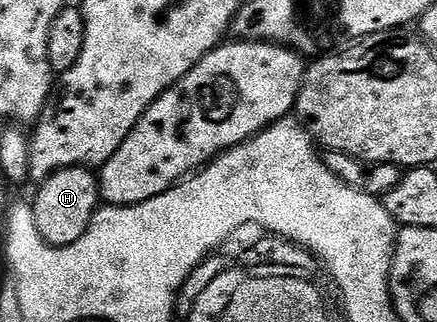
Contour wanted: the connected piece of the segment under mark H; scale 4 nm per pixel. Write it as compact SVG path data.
M63 167L62 170L55 171L50 178L43 180L37 187L40 188L36 191L36 200L31 200L30 206L38 233L51 247L74 245L74 241L78 241L78 237L82 237L82 233L86 233L94 213L101 206L100 184L97 176L86 167Z

